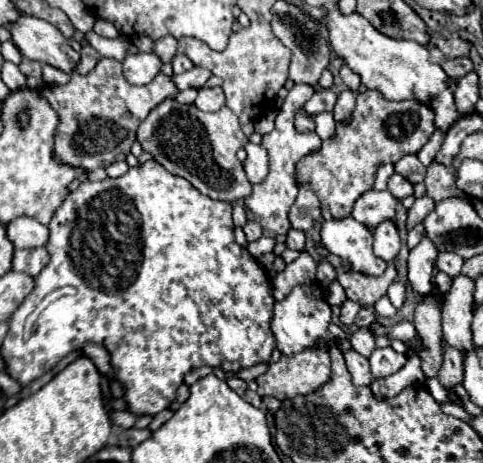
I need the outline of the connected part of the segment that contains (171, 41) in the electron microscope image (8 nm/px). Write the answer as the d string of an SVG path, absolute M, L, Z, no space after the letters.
M163 37L163 39L155 41L155 55L163 63L171 63L171 59L175 57L175 51L177 51L177 39L175 37Z

